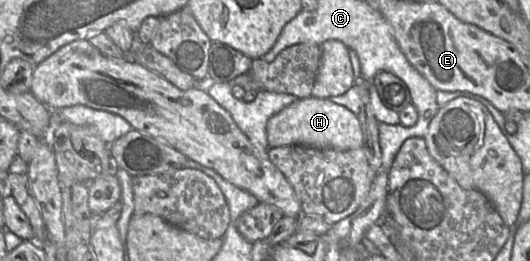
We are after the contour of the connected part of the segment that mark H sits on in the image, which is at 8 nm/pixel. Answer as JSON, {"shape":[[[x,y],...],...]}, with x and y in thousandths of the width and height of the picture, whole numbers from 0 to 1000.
{"shape":[[[591,368],[558,379],[511,444],[502,479],[502,517],[508,563],[574,556],[653,579],[681,567],[685,556],[685,510],[672,437],[621,379]]]}

